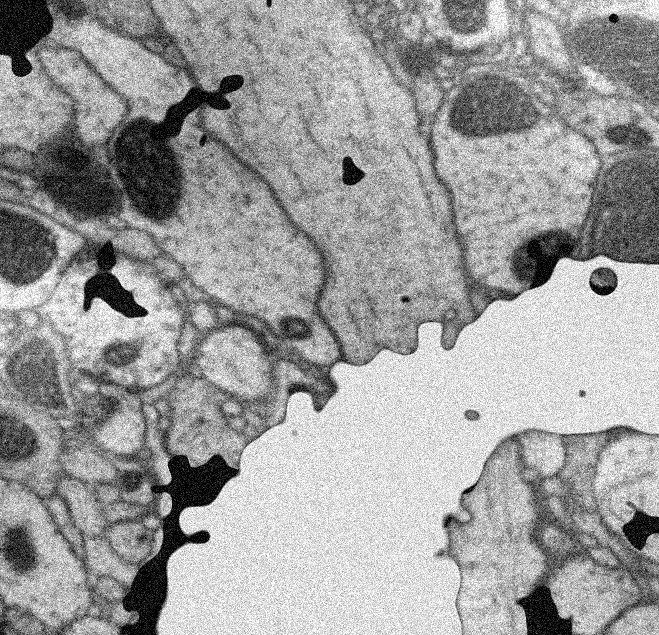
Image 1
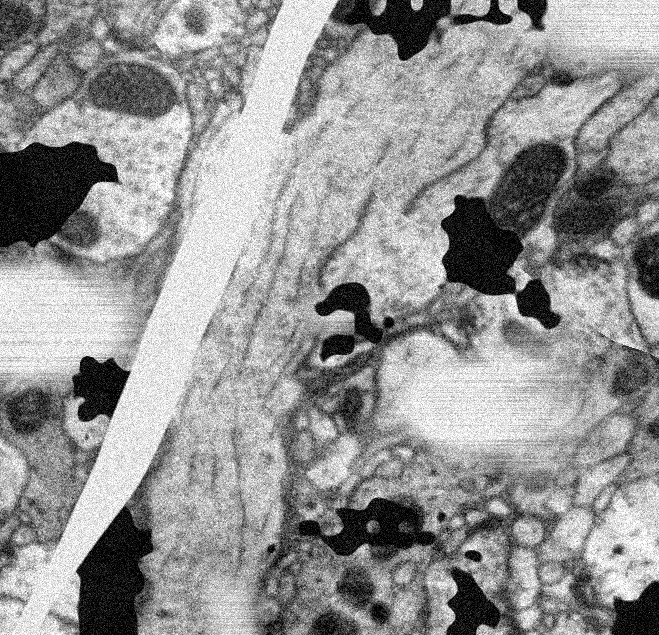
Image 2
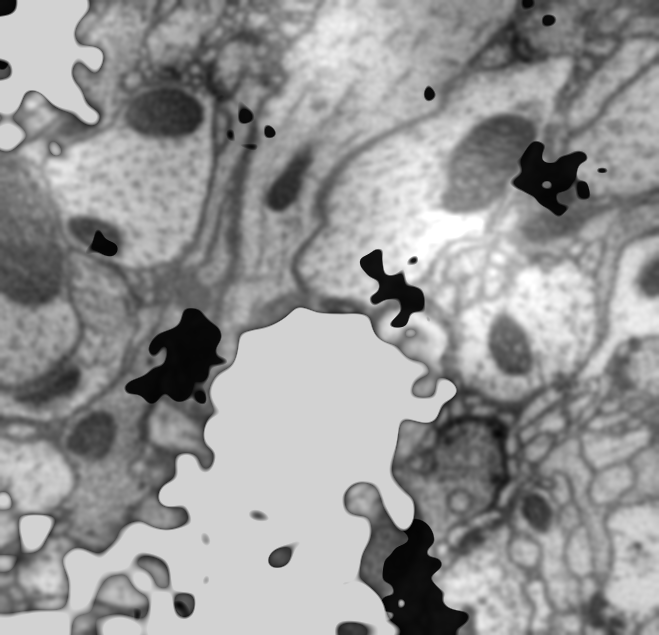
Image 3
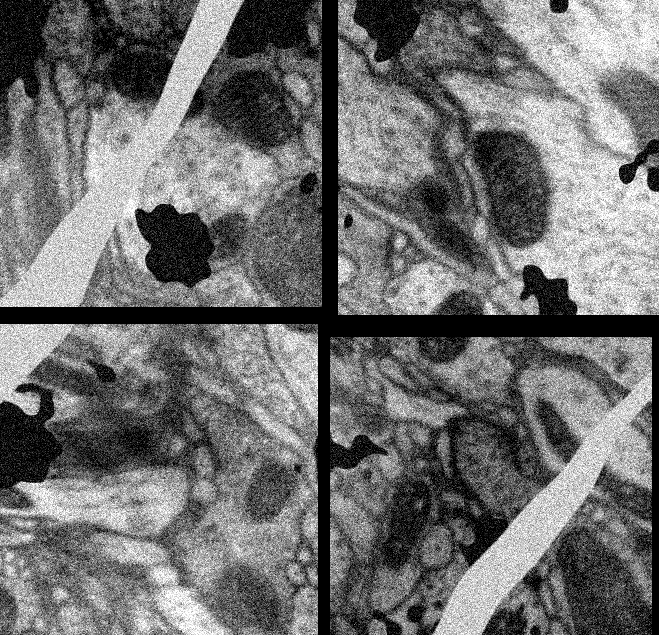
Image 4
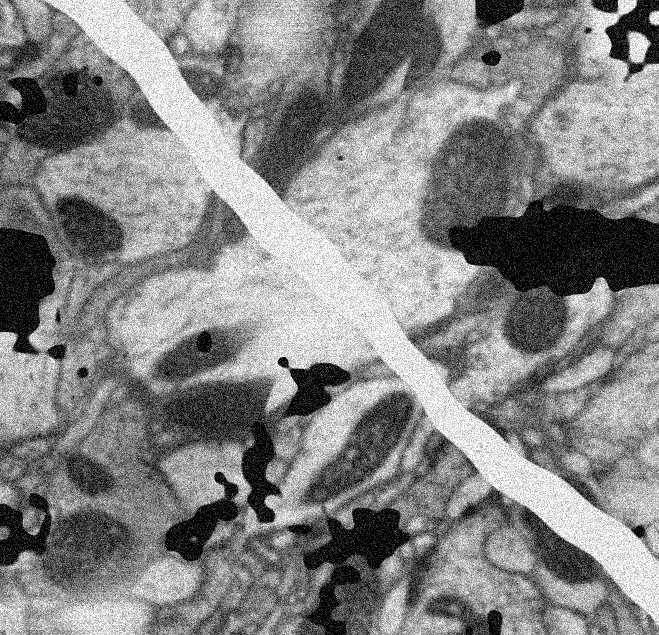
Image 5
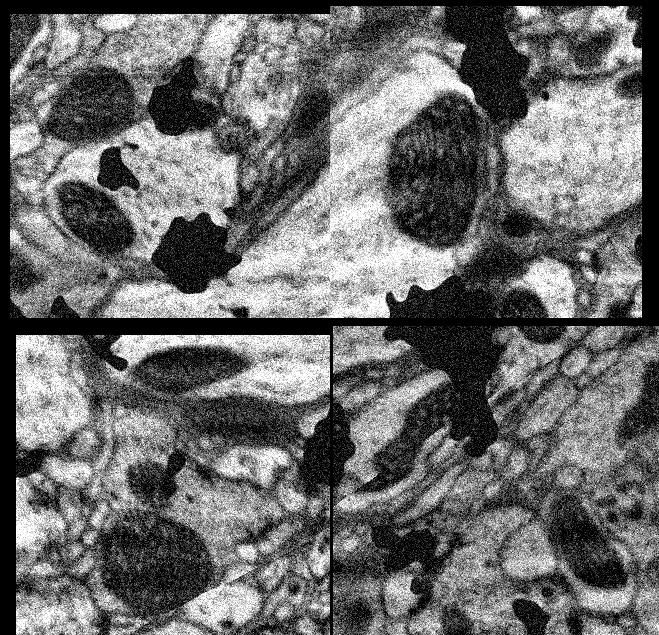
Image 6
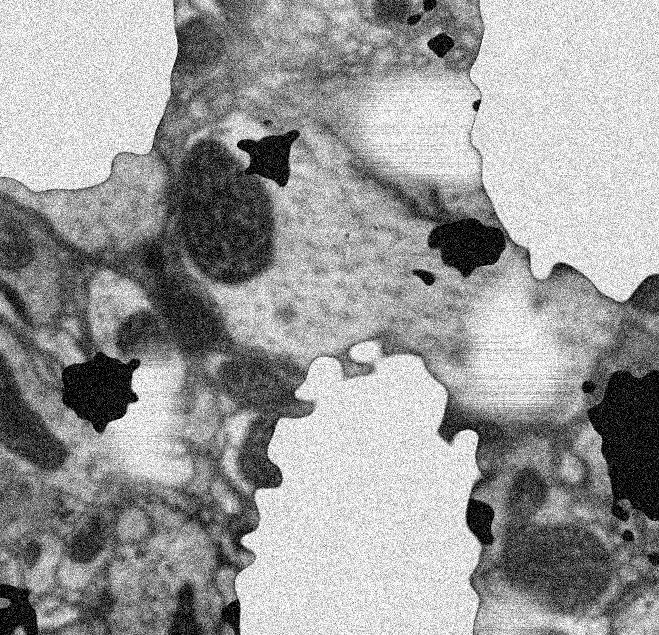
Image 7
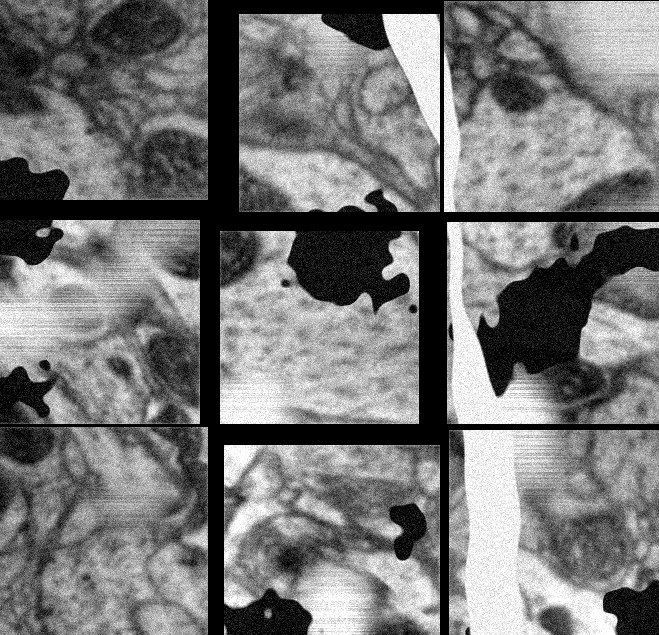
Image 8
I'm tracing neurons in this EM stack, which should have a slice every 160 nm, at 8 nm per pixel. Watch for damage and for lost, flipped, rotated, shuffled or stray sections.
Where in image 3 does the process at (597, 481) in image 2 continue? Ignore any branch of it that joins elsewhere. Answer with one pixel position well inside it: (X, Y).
(606, 485)

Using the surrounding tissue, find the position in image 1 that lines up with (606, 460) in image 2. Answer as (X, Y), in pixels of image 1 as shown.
(54, 463)

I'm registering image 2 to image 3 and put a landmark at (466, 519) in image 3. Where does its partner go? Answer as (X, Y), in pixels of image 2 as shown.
(472, 500)

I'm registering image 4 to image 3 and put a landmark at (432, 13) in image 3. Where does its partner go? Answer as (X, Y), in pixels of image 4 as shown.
(590, 38)

